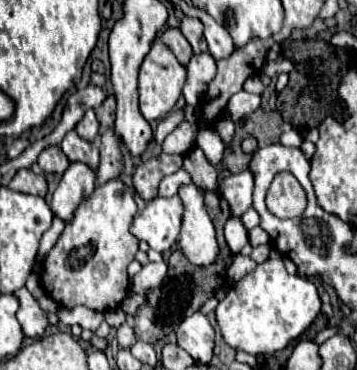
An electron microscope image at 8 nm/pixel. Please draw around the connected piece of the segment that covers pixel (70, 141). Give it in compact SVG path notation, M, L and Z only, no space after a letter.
M75 131L67 133L67 137L61 143L61 149L71 163L85 163L93 171L97 171L97 167L99 167L99 149L93 143L83 141Z

